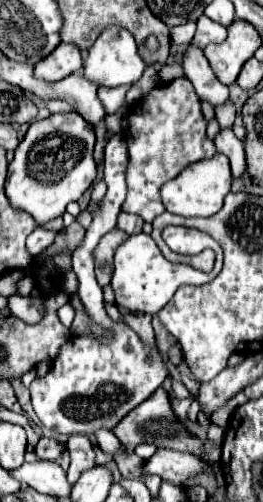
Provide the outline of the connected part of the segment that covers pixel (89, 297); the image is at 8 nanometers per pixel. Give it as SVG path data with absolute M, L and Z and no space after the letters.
M115 135L105 145L105 181L107 181L107 193L99 201L103 207L99 207L99 215L93 215L93 221L87 229L87 235L79 249L73 253L73 271L79 279L79 299L83 303L85 313L91 317L93 323L97 323L101 329L111 333L111 339L105 335L95 335L93 331L87 331L83 335L71 335L69 341L63 345L63 351L55 357L51 363L51 369L45 377L35 377L35 381L29 385L31 389L31 401L33 409L39 417L39 421L55 429L57 433L65 435L95 435L99 429L113 431L113 427L139 403L143 403L157 387L163 385L163 381L169 375L169 369L163 361L163 355L157 347L143 345L141 337L127 327L125 323L113 321L105 309L103 309L103 291L95 279L95 263L93 263L93 249L99 243L99 239L115 229L117 215L121 211L125 193L127 193L127 145L125 141Z

